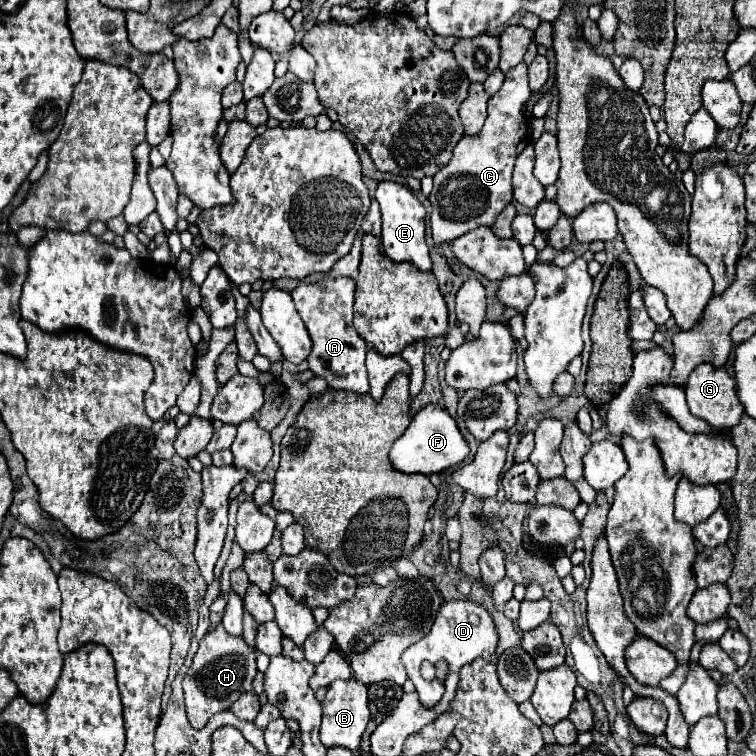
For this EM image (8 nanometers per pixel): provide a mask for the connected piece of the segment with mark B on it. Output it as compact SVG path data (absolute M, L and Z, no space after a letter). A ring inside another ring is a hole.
M345 679L345 681L333 681L327 687L327 695L321 703L323 707L323 721L321 721L321 743L325 747L341 745L349 751L357 753L361 735L369 723L369 699L367 699L367 687L357 679Z

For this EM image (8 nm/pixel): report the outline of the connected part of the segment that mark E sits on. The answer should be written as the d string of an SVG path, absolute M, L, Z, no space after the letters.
M381 181L377 185L375 199L381 205L381 219L383 219L383 249L393 261L409 261L421 271L431 271L431 259L425 243L425 207L413 195L413 191L395 181Z

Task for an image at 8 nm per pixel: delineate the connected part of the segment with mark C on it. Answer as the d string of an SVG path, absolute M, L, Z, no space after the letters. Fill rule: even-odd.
M517 65L505 75L505 83L499 93L489 99L489 115L481 133L473 137L463 137L455 145L451 161L433 177L435 185L429 195L433 211L429 221L435 243L451 243L453 239L481 225L491 227L497 215L505 209L505 205L511 203L513 165L519 149L525 149L531 139L525 119L525 103L529 101L529 97L531 91L527 85L527 67Z

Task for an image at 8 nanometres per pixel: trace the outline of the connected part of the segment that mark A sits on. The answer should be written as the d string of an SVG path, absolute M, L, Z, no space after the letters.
M325 277L311 285L299 285L291 295L313 341L313 349L307 359L309 369L315 375L327 379L333 389L347 389L357 395L365 395L369 391L365 369L367 343L353 329L355 281L349 277Z

